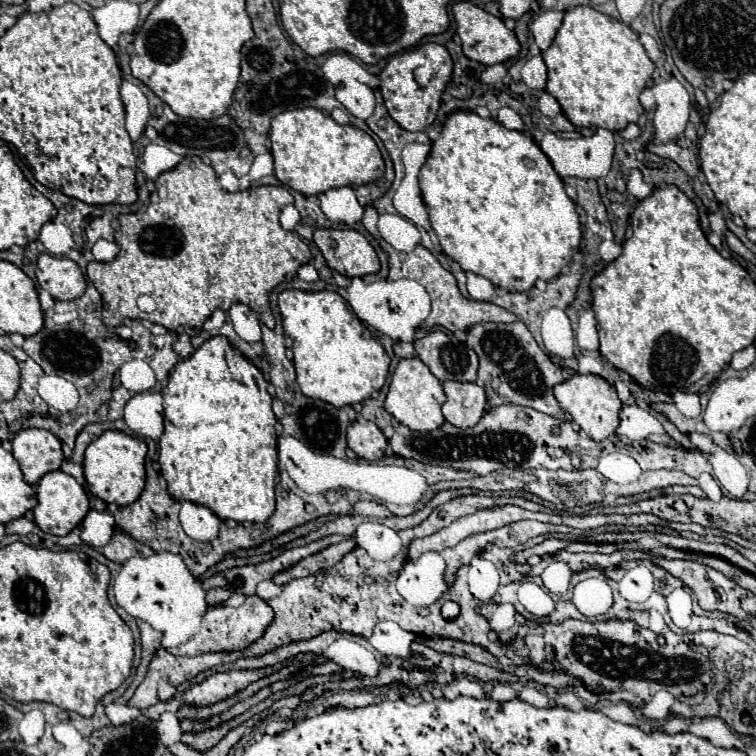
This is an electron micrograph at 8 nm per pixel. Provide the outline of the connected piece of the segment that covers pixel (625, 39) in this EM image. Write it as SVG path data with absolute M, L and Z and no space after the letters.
M588 5L572 7L564 13L562 27L558 29L552 45L542 51L542 59L548 67L546 91L560 103L564 115L576 127L602 127L608 131L622 131L628 123L636 123L644 113L638 95L644 91L648 79L652 77L654 63L648 59L638 35L622 21L608 17Z

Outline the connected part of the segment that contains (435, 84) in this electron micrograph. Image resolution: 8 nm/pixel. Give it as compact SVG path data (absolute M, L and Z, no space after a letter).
M424 43L394 55L380 73L380 92L390 117L406 131L424 131L440 108L440 97L453 73L453 60L444 45Z

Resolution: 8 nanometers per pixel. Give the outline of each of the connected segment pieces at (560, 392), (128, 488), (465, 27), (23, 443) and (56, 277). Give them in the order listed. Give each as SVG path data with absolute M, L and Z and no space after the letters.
M572 375L568 381L564 383L558 383L554 387L554 397L556 401L560 403L562 411L572 417L572 421L594 441L604 441L606 437L614 435L616 433L616 427L620 423L618 419L618 411L622 407L618 395L616 395L616 389L602 377L598 375Z
M104 431L98 439L94 439L84 453L84 477L90 487L90 493L100 497L106 503L128 505L134 503L140 493L144 491L146 471L144 471L144 457L146 457L146 443L138 437L130 437L122 431Z
M454 3L452 7L454 19L456 19L456 33L460 35L462 41L462 51L468 59L478 61L482 65L496 65L496 63L504 63L512 57L516 57L520 53L520 43L514 35L514 31L510 31L502 19L486 13L484 9L472 5L472 3Z
M22 429L12 439L12 455L22 467L24 481L34 485L42 475L60 469L64 461L62 443L46 429Z
M40 253L36 279L38 285L46 289L56 301L78 299L86 291L86 279L82 269L68 257Z

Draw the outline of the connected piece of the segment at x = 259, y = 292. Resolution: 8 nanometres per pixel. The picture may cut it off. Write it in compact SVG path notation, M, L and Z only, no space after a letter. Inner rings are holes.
M184 157L184 161L174 169L162 173L156 181L156 191L144 213L120 215L120 241L116 233L116 243L120 247L118 257L112 263L88 263L88 279L94 283L102 295L102 321L108 327L120 325L124 319L148 319L150 323L164 325L168 331L184 333L194 337L202 331L204 321L216 311L228 311L232 303L244 303L254 309L266 327L274 327L274 317L270 313L268 295L270 291L287 279L288 273L296 274L300 265L310 263L312 255L308 245L298 237L298 233L284 231L280 227L278 215L284 205L294 199L288 189L262 185L246 191L228 193L218 185L216 173L202 159ZM150 296L149 312L140 311L136 299Z

